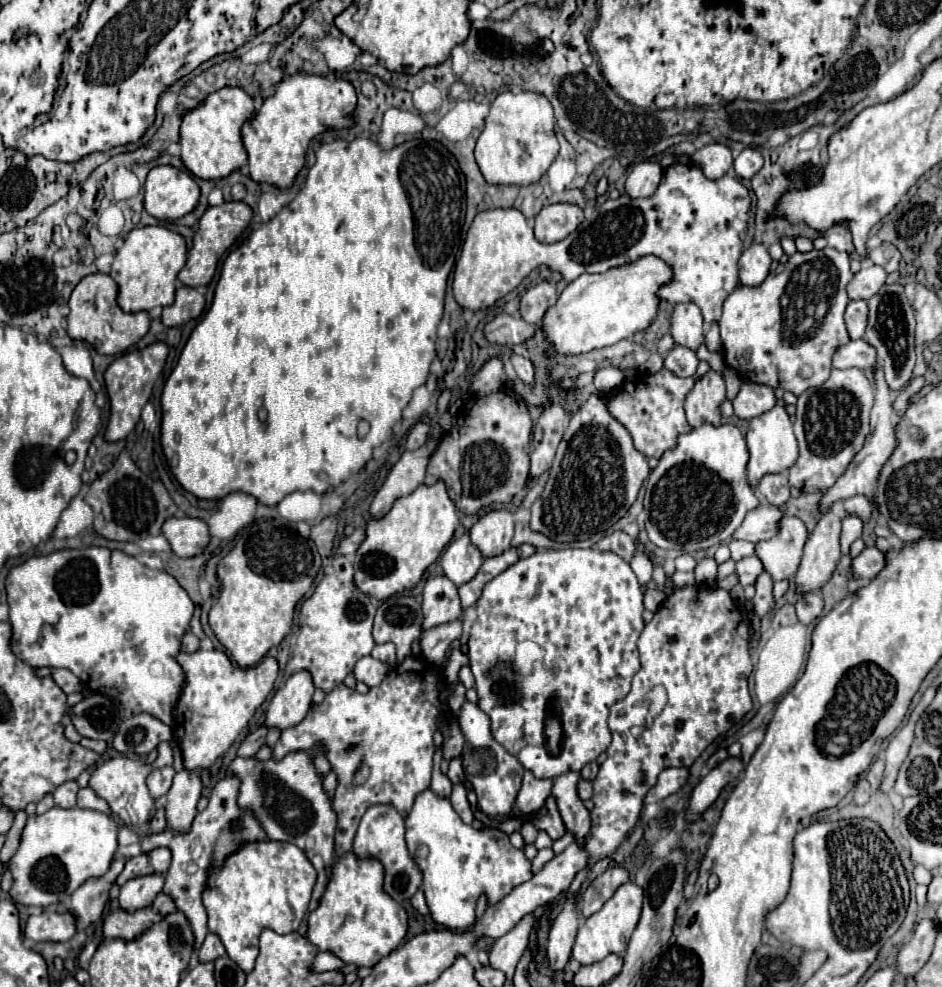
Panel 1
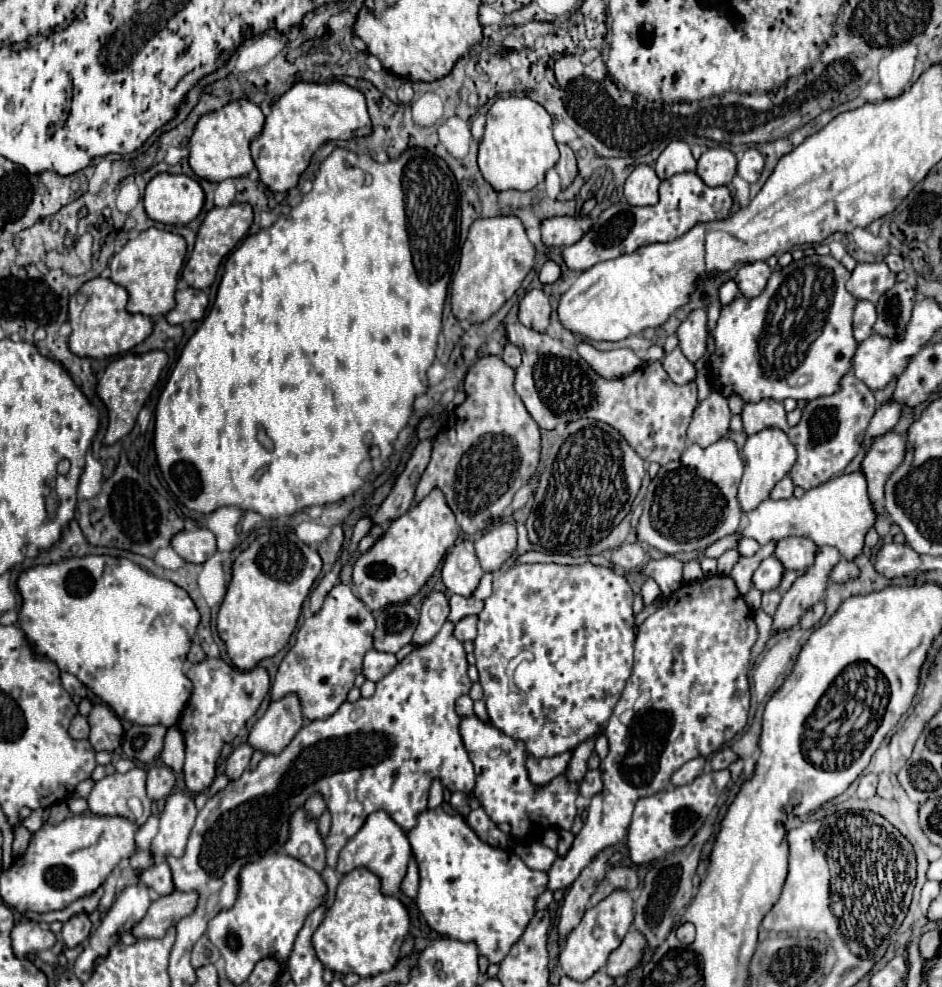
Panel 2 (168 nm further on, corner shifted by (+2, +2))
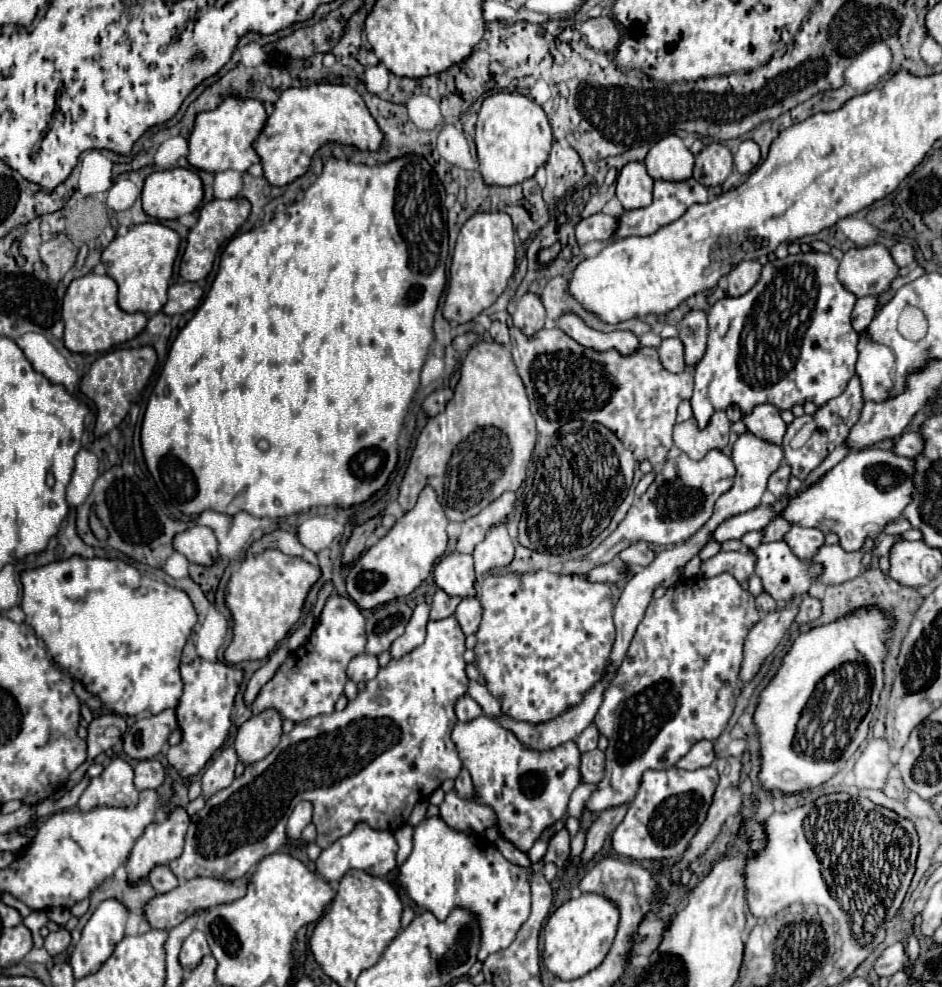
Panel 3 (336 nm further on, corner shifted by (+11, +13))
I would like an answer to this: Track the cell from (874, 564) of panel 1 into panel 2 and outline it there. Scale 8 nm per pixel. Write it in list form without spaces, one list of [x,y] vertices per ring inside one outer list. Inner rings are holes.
[[[891,542],[879,550],[875,568],[885,578],[909,578],[921,572],[921,558],[911,546]]]

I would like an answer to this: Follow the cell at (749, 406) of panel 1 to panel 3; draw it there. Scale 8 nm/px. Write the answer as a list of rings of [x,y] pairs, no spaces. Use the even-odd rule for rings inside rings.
[[[756,405],[750,413],[742,415],[742,421],[746,425],[746,429],[750,433],[754,433],[756,437],[774,441],[776,445],[782,443],[782,437],[786,433],[784,429],[784,421],[780,417],[780,411],[774,405]]]

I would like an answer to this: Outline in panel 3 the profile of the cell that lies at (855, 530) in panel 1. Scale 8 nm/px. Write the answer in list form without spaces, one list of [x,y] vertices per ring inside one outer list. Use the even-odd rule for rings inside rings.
[[[850,451],[824,477],[792,495],[780,517],[800,527],[814,527],[822,533],[836,533],[844,551],[858,551],[866,537],[878,539],[882,535],[886,521],[902,517],[902,509],[910,503],[912,473],[914,463],[906,457],[894,455],[892,451]]]

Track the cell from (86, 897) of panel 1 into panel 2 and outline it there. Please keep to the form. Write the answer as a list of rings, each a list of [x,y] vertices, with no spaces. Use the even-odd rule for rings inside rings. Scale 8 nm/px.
[[[79,914],[73,916],[67,924],[63,924],[61,938],[67,948],[75,948],[89,936],[89,932],[91,932],[91,920],[87,918],[87,914]]]

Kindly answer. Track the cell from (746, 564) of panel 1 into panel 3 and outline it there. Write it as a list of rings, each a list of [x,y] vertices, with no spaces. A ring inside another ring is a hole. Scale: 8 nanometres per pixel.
[[[784,541],[762,543],[754,549],[754,555],[754,573],[762,579],[764,591],[768,591],[776,601],[802,597],[812,585],[814,577],[822,571],[820,565],[810,565],[792,555]]]

